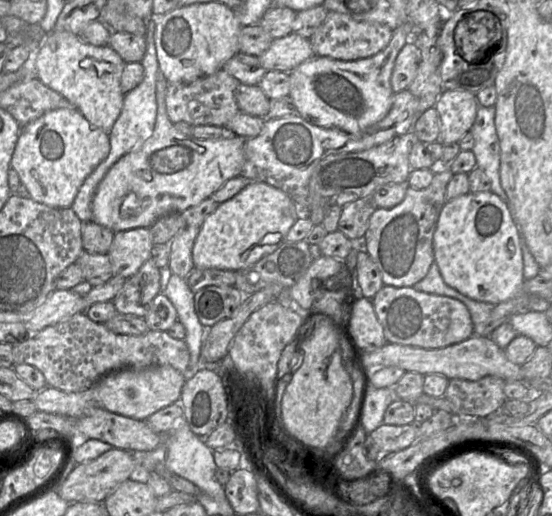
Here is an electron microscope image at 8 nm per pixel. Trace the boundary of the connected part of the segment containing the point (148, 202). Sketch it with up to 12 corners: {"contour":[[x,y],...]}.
{"contour":[[166,112],[99,183],[92,221],[149,228],[240,176],[246,139],[196,139]]}

